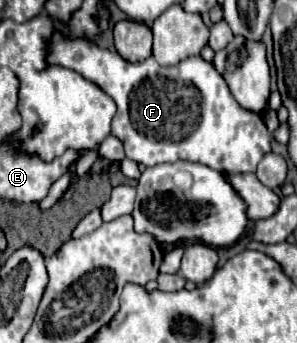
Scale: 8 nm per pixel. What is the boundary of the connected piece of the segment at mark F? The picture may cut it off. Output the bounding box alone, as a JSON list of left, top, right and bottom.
[47,30,271,174]

